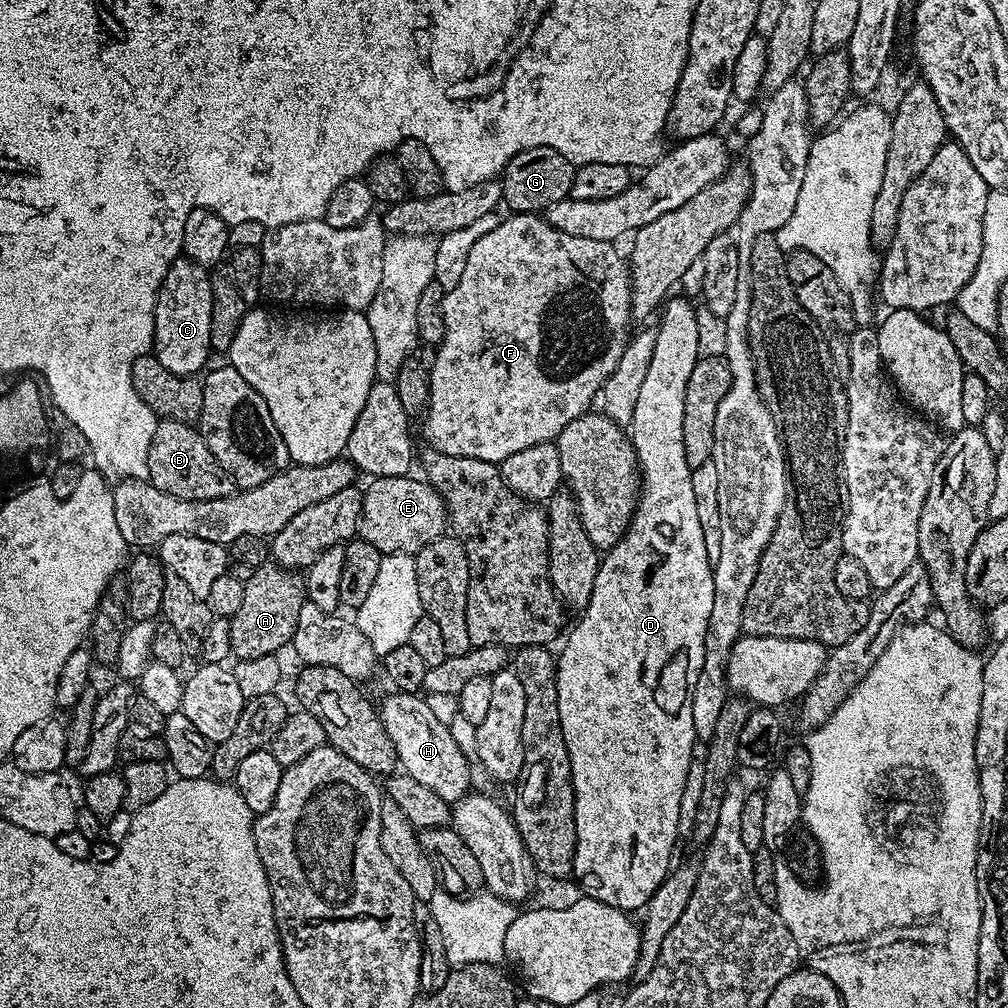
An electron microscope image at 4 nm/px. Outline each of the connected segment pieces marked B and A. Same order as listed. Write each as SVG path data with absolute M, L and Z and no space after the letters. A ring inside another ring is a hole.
M161 419L154 430L148 455L148 483L183 500L221 500L237 491L235 482L218 466L210 446L193 425Z
M275 563L254 568L249 581L242 590L242 607L227 621L228 644L236 660L262 658L279 653L279 648L288 648L298 626L298 614L306 602L304 577L299 571L281 568Z

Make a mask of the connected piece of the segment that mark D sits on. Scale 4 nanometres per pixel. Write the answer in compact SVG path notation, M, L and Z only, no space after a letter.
M672 300L659 309L660 324L656 328L654 358L650 358L650 370L642 381L638 402L634 402L634 418L630 425L630 439L636 449L636 462L640 469L642 487L636 502L636 511L628 524L628 531L613 548L603 553L600 569L594 578L594 590L590 602L579 613L580 621L567 633L568 641L558 652L556 661L556 681L558 682L558 718L562 726L562 738L566 738L566 750L570 758L572 785L574 786L574 818L576 819L576 853L572 863L572 876L580 883L580 888L589 900L606 902L606 906L620 908L632 914L635 908L643 909L673 867L672 851L680 836L678 818L682 806L682 790L686 786L686 774L694 762L692 751L696 745L694 730L694 706L692 695L698 682L698 674L704 669L706 658L706 638L710 626L710 612L714 610L714 567L706 554L706 538L702 534L702 522L698 518L698 502L694 502L693 468L686 462L686 446L682 446L682 410L686 398L686 382L690 382L690 370L694 370L702 355L700 349L700 324L696 312L688 300Z

